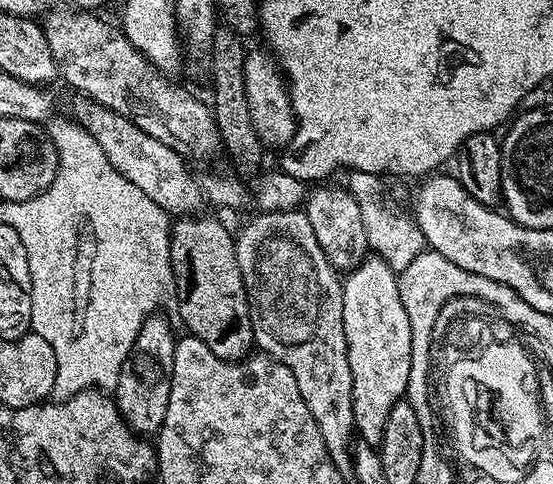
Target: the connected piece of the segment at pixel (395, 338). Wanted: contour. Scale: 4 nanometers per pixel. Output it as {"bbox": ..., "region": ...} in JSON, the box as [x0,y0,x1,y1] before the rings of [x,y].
{"bbox":[342,256,411,447],"region":[[[368,256],[357,269],[350,271],[342,279],[343,283],[343,323],[345,324],[345,344],[349,356],[349,372],[353,376],[353,416],[355,417],[355,429],[358,437],[378,447],[383,440],[385,420],[389,420],[389,412],[393,412],[393,404],[397,404],[406,395],[409,384],[409,368],[411,367],[411,333],[409,332],[409,312],[405,312],[405,304],[401,304],[401,292],[399,291],[399,279],[397,273],[381,257]]]}

